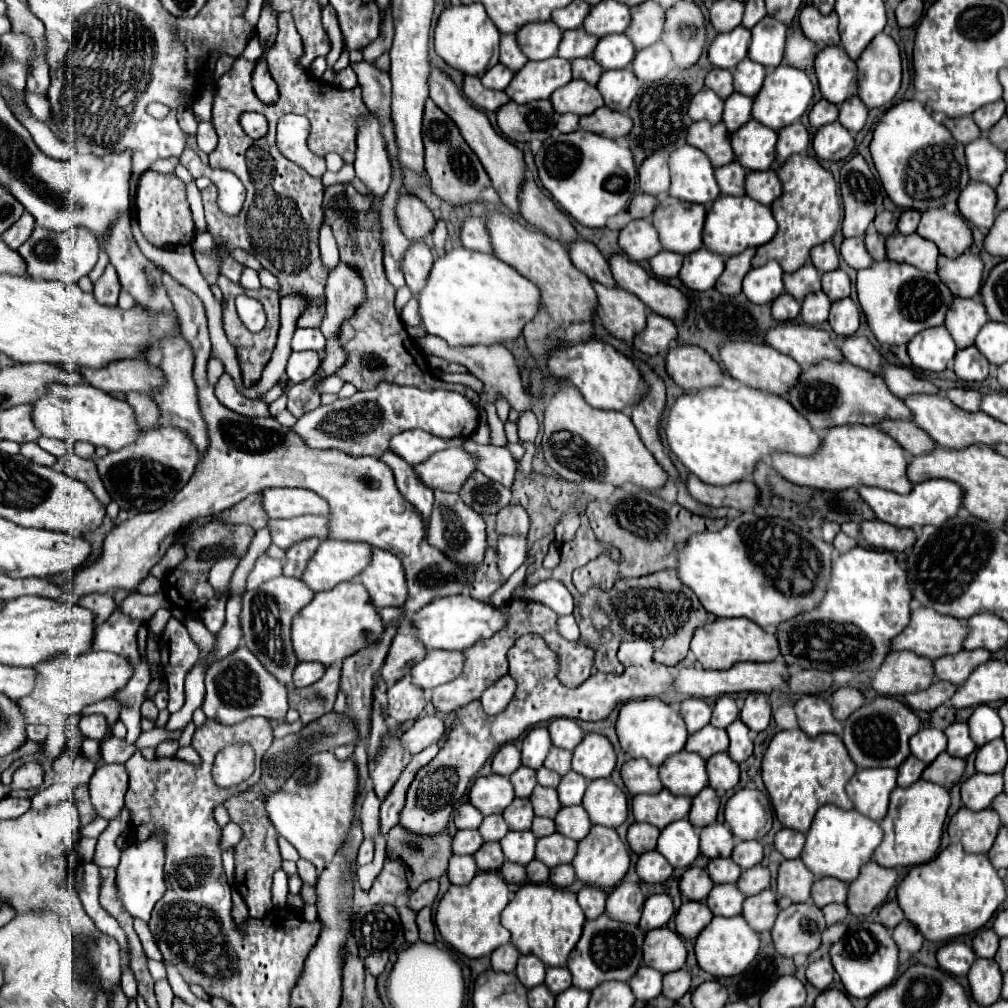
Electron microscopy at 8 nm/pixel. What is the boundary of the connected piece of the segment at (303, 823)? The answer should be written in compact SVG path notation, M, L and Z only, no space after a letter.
M332 752L314 754L286 784L282 790L268 798L266 812L280 836L284 836L300 854L300 858L312 862L322 874L326 864L340 852L346 842L346 834L356 814L358 796L358 770L352 760L336 760Z

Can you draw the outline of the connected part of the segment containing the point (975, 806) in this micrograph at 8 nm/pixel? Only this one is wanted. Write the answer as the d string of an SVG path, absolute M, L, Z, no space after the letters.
M974 774L960 788L962 804L970 810L984 810L1002 792L1002 784L1000 774Z

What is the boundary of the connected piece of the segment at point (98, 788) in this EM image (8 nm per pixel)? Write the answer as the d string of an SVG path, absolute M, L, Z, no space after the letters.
M122 764L100 766L90 780L90 798L98 816L112 820L124 808L124 794L128 788L128 776Z

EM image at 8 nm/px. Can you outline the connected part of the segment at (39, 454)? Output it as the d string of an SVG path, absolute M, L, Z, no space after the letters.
M22 442L20 444L20 454L26 456L28 460L36 462L36 464L42 464L42 466L54 466L56 464L56 456L52 456L50 452L42 450L36 442Z

